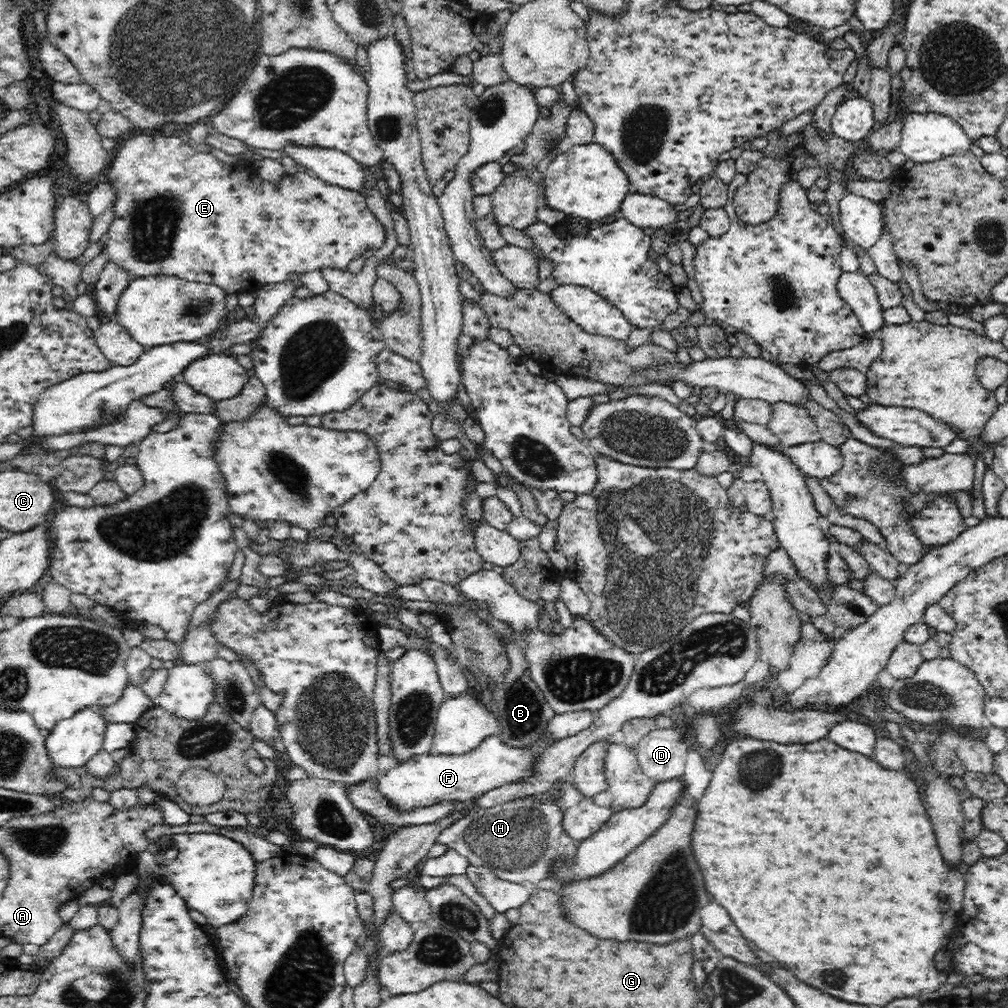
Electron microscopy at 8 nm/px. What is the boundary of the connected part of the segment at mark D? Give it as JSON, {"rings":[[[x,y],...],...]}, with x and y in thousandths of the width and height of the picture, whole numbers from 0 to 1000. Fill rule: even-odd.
{"rings":[[[665,721],[649,723],[641,728],[630,746],[637,767],[651,778],[677,771],[685,745],[673,725]]]}

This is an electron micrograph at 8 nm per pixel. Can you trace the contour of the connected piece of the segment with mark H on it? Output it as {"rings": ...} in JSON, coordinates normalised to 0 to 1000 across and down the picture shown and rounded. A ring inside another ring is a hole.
{"rings":[[[548,788],[526,790],[488,802],[472,803],[463,812],[442,820],[432,835],[453,843],[467,860],[481,860],[490,869],[532,881],[540,871],[552,869],[554,859],[571,853],[572,838],[558,823],[559,807]]]}

